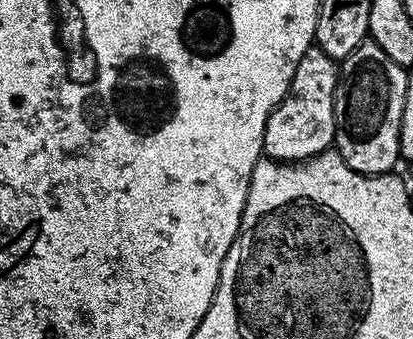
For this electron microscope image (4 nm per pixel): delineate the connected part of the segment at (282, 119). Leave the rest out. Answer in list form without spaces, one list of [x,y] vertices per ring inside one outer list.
[[[311,47],[308,51],[304,51],[300,63],[296,63],[296,75],[292,75],[286,98],[278,105],[275,105],[264,127],[262,148],[269,160],[283,163],[306,161],[310,157],[320,155],[324,150],[334,145],[334,96],[338,86],[339,68],[339,62],[320,48]]]

